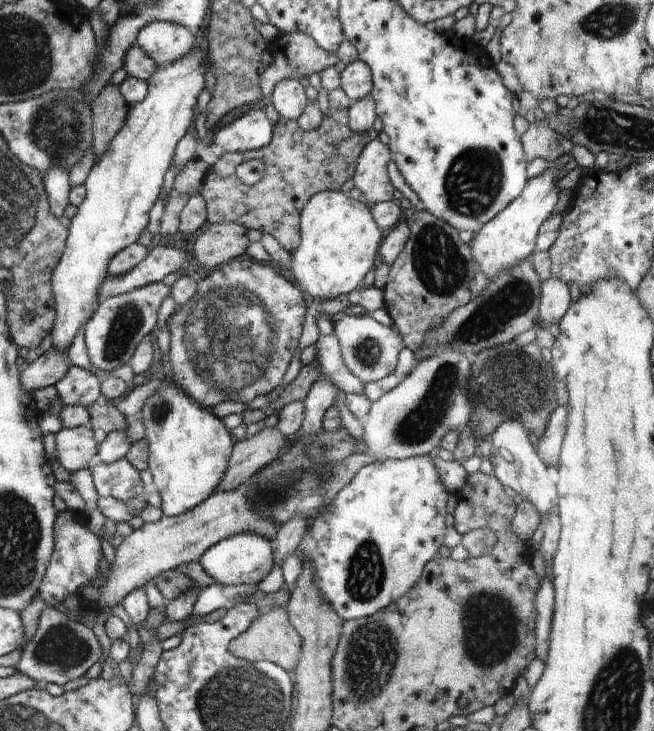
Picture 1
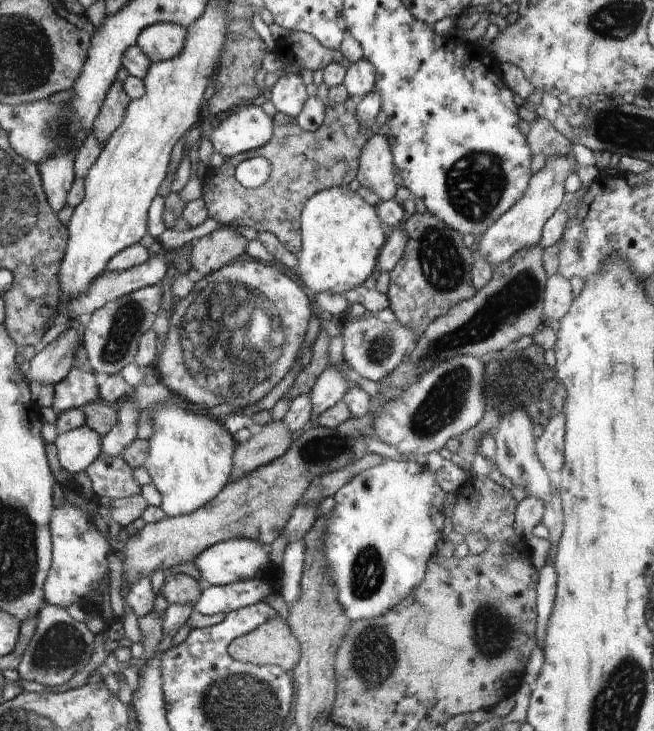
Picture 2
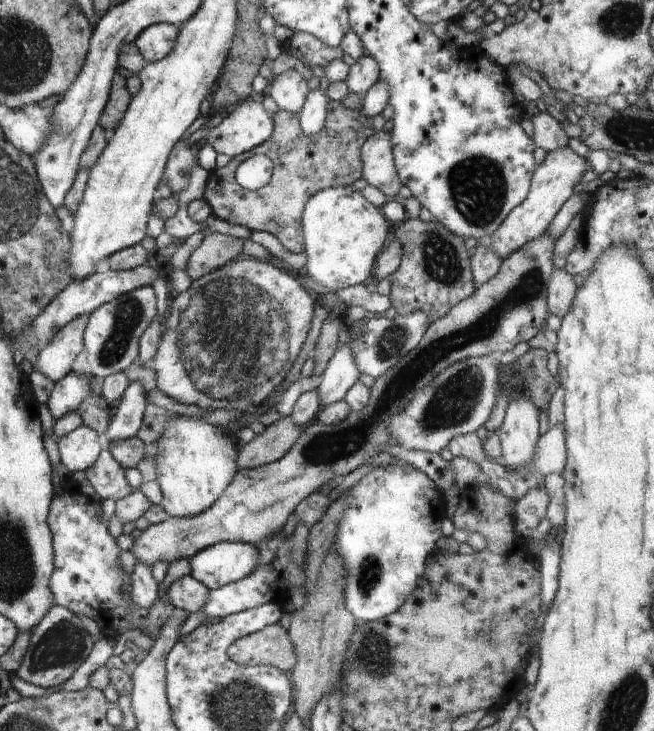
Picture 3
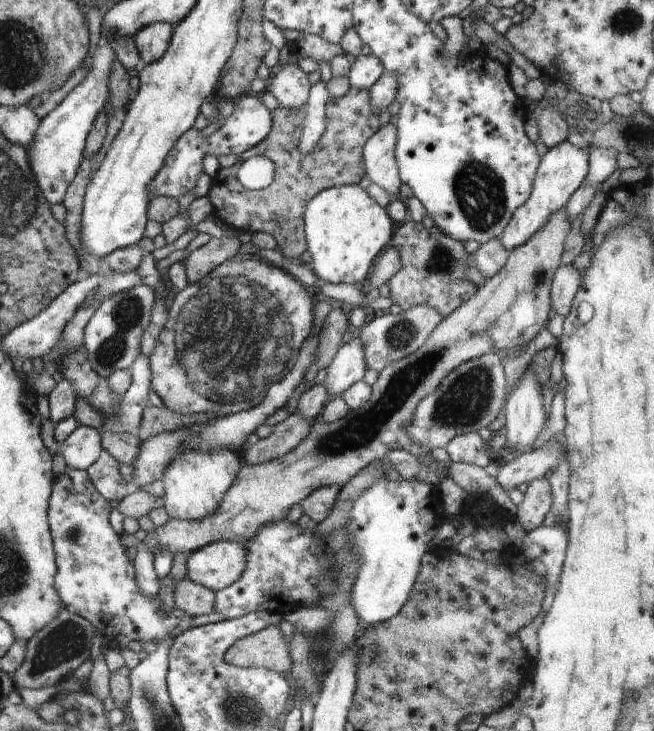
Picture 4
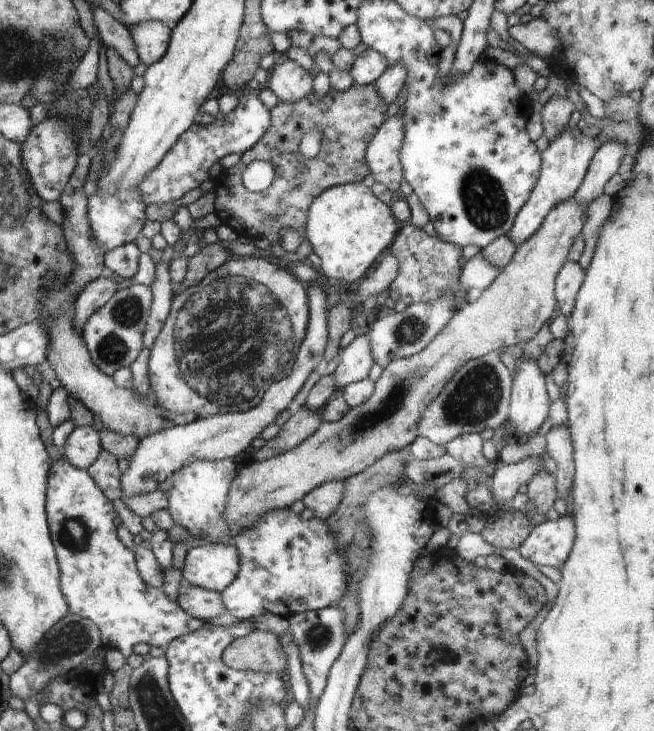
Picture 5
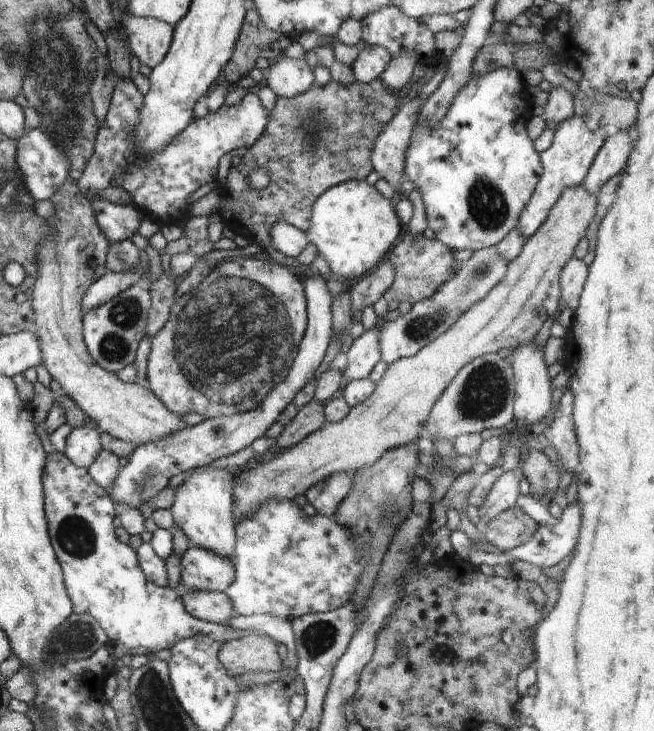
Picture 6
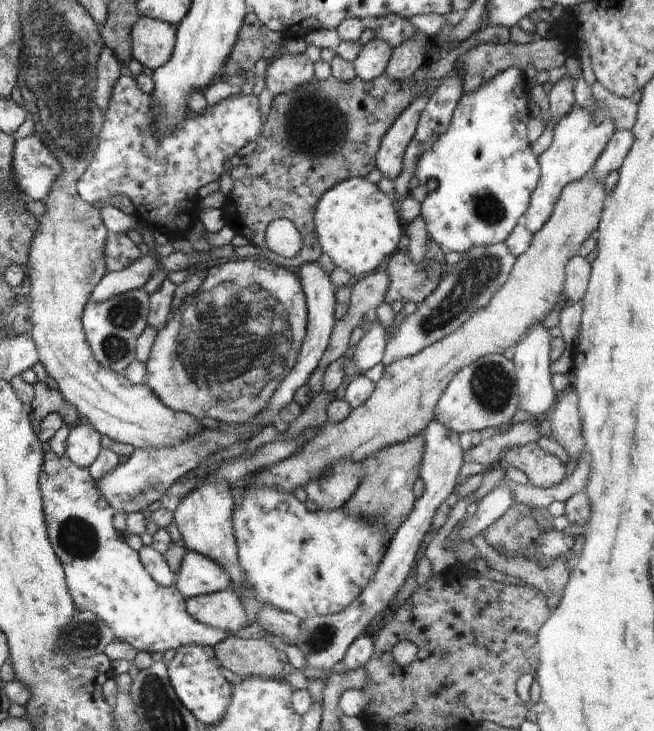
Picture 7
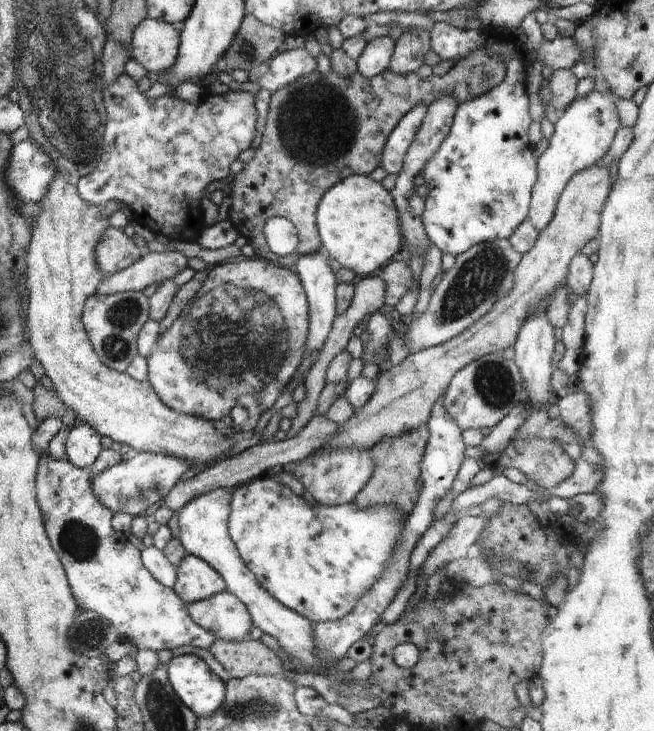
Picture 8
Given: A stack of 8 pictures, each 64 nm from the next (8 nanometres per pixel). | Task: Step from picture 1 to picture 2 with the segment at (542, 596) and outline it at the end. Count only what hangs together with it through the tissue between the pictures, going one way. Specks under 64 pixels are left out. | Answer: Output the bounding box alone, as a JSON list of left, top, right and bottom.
[535,560,557,646]

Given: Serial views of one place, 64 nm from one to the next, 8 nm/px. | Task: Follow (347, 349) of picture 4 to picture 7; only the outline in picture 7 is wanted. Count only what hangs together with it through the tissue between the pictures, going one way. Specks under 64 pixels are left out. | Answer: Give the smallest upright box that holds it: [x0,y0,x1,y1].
[352,318,389,375]

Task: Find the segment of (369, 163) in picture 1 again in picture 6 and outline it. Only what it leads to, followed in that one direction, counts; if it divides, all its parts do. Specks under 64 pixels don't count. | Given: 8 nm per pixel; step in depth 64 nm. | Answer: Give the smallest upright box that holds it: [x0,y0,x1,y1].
[371,67,448,186]

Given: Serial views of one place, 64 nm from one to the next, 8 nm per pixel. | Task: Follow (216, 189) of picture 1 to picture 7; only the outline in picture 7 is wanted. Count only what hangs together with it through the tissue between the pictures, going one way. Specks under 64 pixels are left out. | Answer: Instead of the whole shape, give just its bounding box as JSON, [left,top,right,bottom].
[221,72,442,271]

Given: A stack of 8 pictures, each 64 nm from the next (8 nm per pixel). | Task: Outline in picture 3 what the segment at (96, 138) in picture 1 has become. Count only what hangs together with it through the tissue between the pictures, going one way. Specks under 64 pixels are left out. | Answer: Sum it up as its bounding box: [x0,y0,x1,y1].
[98,73,133,130]

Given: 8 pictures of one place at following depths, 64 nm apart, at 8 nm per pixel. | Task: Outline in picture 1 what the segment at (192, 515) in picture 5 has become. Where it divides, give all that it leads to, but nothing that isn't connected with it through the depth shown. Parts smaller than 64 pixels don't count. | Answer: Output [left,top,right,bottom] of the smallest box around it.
[137,379,235,516]

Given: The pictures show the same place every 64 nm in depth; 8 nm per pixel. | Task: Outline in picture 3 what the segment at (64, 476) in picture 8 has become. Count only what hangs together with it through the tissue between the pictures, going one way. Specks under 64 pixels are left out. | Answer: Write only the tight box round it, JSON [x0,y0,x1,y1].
[47,472,149,642]

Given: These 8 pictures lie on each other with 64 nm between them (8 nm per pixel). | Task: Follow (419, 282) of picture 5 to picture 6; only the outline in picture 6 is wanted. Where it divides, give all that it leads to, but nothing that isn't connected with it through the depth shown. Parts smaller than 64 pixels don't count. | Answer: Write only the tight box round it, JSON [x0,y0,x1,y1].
[383,229,456,302]

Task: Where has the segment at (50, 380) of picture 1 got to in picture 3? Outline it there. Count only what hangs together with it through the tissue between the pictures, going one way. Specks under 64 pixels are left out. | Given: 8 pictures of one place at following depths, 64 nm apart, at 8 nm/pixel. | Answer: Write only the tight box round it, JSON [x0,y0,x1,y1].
[33,314,89,383]

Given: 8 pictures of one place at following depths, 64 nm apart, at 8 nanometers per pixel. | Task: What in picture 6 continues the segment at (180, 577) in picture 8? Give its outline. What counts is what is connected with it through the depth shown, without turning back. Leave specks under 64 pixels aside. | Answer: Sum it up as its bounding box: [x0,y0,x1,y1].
[180,544,235,590]

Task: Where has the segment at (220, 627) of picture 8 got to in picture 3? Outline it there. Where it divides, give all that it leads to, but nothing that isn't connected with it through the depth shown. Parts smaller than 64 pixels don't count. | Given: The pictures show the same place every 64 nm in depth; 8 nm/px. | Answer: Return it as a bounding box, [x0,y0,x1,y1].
[166,575,208,613]

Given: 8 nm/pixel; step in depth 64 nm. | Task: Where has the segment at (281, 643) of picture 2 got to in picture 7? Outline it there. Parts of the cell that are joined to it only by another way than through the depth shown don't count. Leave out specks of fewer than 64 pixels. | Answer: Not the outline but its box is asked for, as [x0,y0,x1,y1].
[213,637,283,677]

